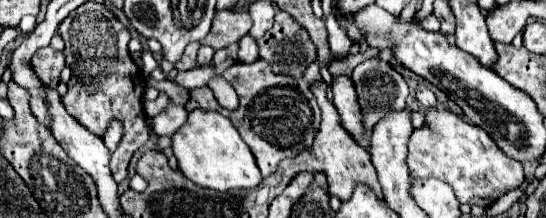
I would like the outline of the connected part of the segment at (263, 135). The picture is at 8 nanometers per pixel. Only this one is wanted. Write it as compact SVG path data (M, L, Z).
M256 60L252 64L234 64L224 72L224 78L234 86L236 94L240 96L238 110L224 110L216 98L212 96L210 88L196 88L192 90L192 102L188 102L188 110L214 110L224 114L232 120L236 130L240 132L242 140L250 146L256 164L260 166L260 172L264 176L270 176L276 172L278 164L284 158L298 156L300 152L308 150L320 130L320 106L310 90L314 82L322 80L320 66L314 62L304 78L288 78L288 76L276 76L272 70L268 70L268 64L264 60Z

